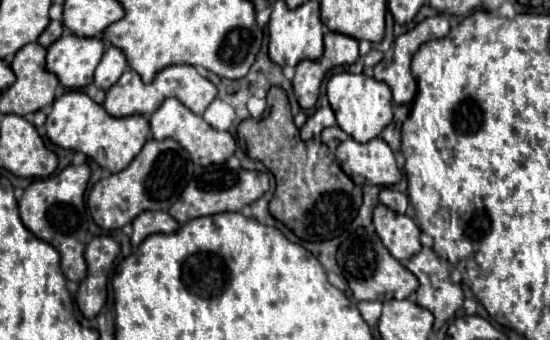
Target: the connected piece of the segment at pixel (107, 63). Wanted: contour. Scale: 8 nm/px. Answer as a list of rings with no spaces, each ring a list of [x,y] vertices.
[[[107,47],[101,63],[99,63],[97,69],[95,69],[93,83],[95,83],[99,89],[107,91],[107,89],[111,89],[111,87],[119,81],[121,73],[123,73],[125,69],[127,69],[127,61],[125,61],[125,55],[121,53],[121,49],[117,49],[117,47]]]

